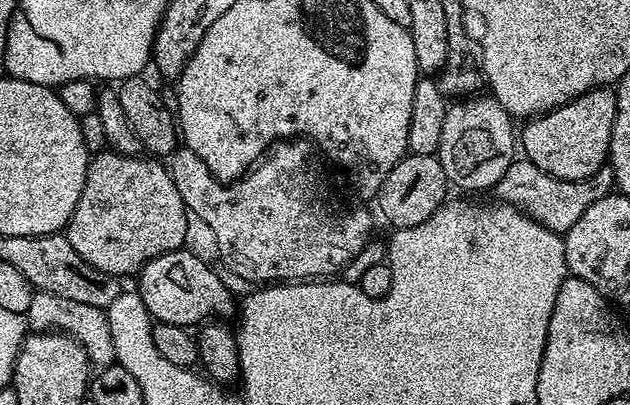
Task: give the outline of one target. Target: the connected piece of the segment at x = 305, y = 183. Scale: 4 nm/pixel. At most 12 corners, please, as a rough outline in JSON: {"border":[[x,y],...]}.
{"border":[[280,140],[218,182],[197,152],[169,169],[218,261],[250,284],[338,275],[372,241],[334,210],[312,143]]}

